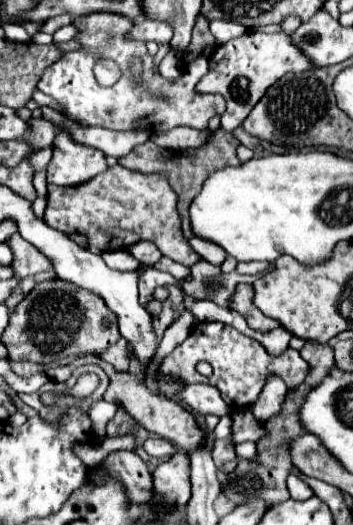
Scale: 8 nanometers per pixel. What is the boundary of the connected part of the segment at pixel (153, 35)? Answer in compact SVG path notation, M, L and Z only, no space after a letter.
M145 20L145 22L141 22L141 24L135 24L135 26L127 32L127 40L169 44L169 42L171 42L171 26L169 26L167 22Z

